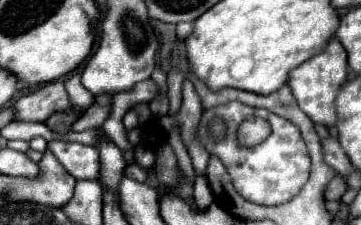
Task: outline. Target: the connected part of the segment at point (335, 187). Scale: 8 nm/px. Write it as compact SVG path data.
M335 175L333 179L331 179L331 183L327 185L327 189L325 189L325 199L327 201L339 201L341 199L341 195L345 193L345 183L343 183L343 179L339 177L339 175Z

